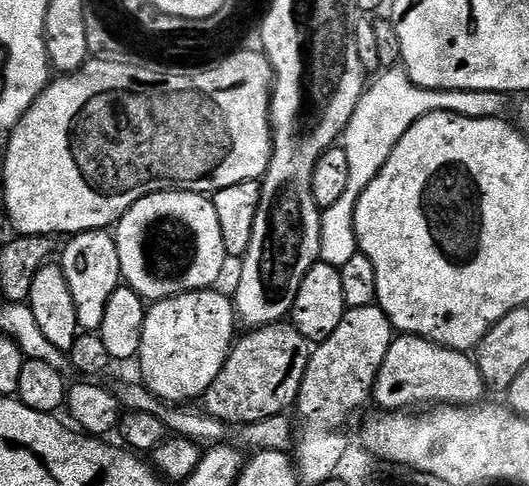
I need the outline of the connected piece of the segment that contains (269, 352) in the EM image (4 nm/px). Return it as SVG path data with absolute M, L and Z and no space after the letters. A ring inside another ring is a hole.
M289 321L269 323L267 327L255 327L245 333L247 335L243 339L241 336L235 342L216 381L202 396L202 402L204 402L202 407L206 414L224 421L227 425L255 423L267 417L285 414L290 408L293 408L297 404L300 385L303 383L304 373L307 371L312 352L310 340L304 338Z

